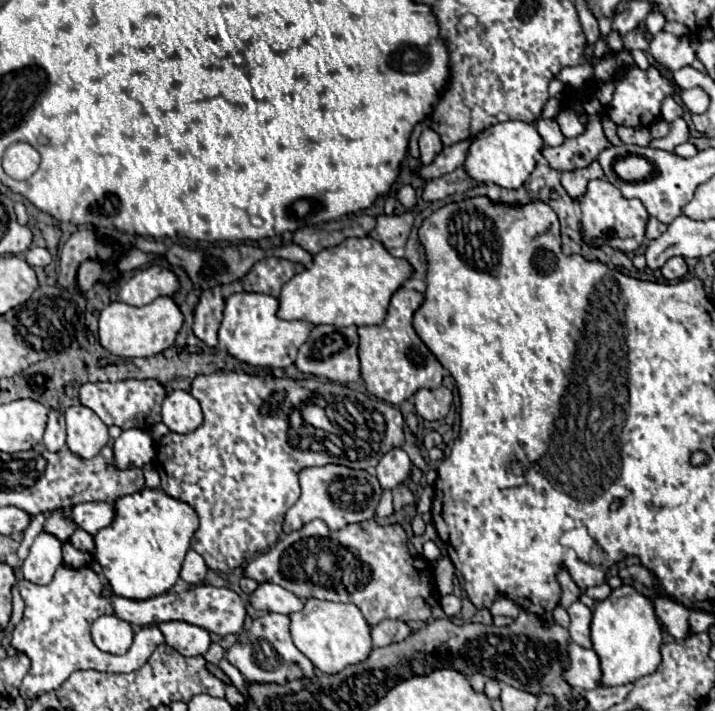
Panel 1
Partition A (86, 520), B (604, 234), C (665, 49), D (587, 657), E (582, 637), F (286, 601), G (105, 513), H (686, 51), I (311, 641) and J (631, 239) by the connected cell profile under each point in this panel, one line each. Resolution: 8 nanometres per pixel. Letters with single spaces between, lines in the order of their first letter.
A G
B J
C H
D
E
F
I

